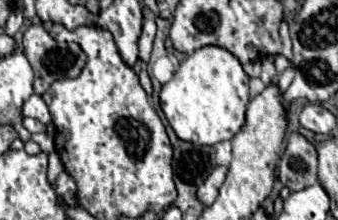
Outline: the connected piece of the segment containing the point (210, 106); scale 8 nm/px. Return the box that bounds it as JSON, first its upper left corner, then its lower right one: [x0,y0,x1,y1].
[159,46,249,146]

